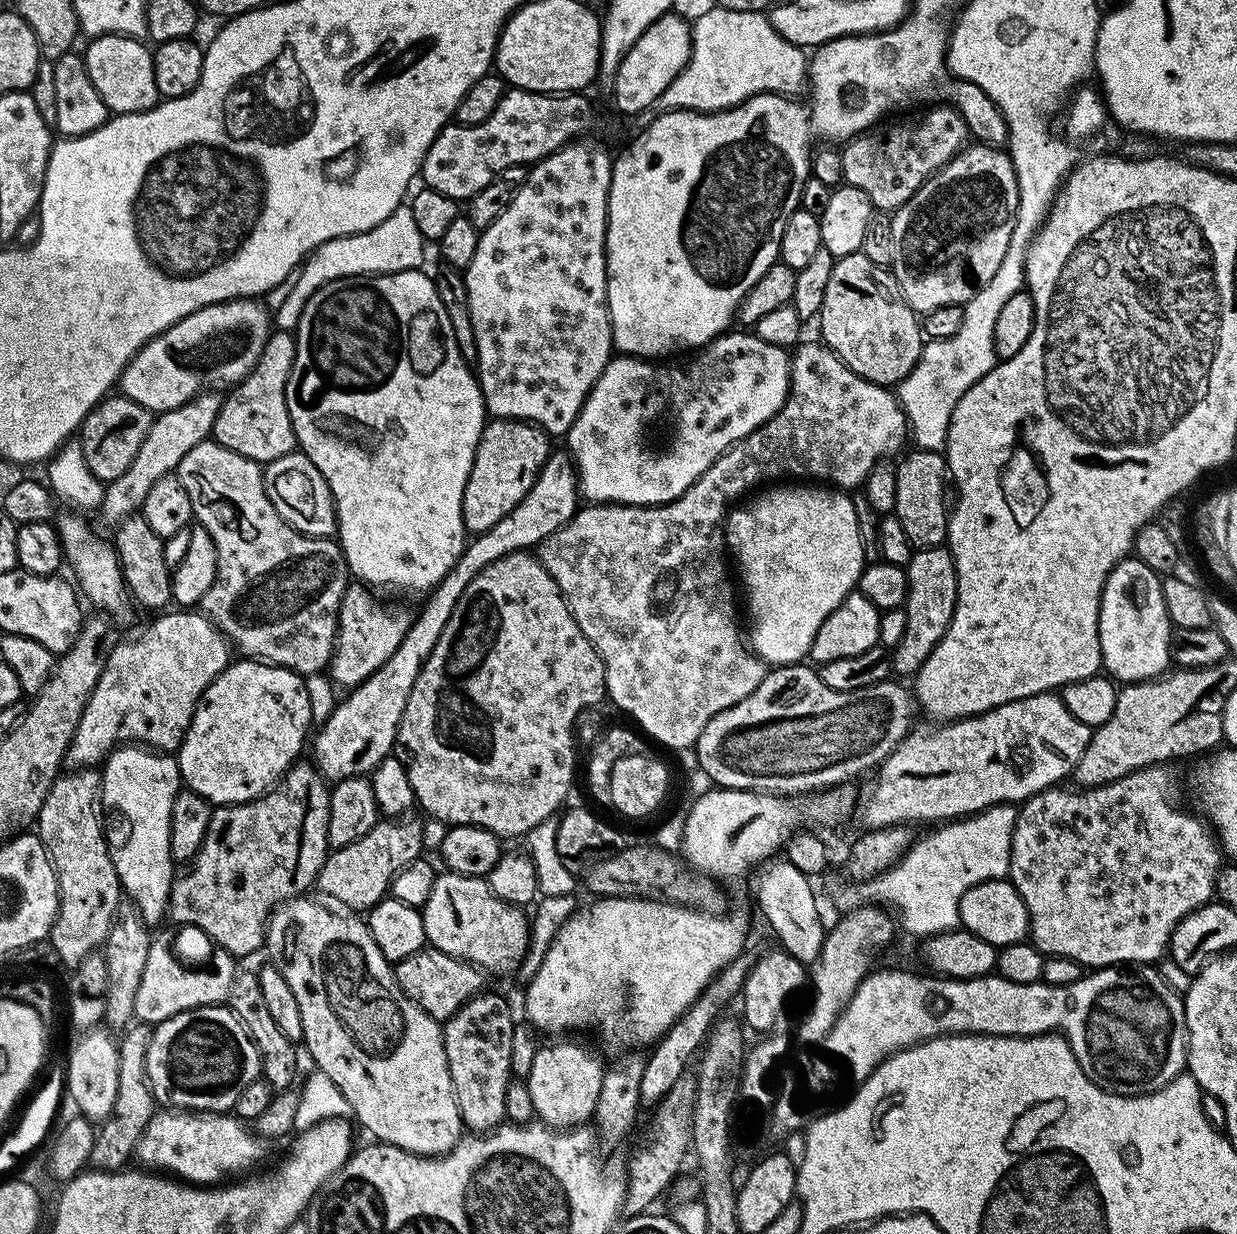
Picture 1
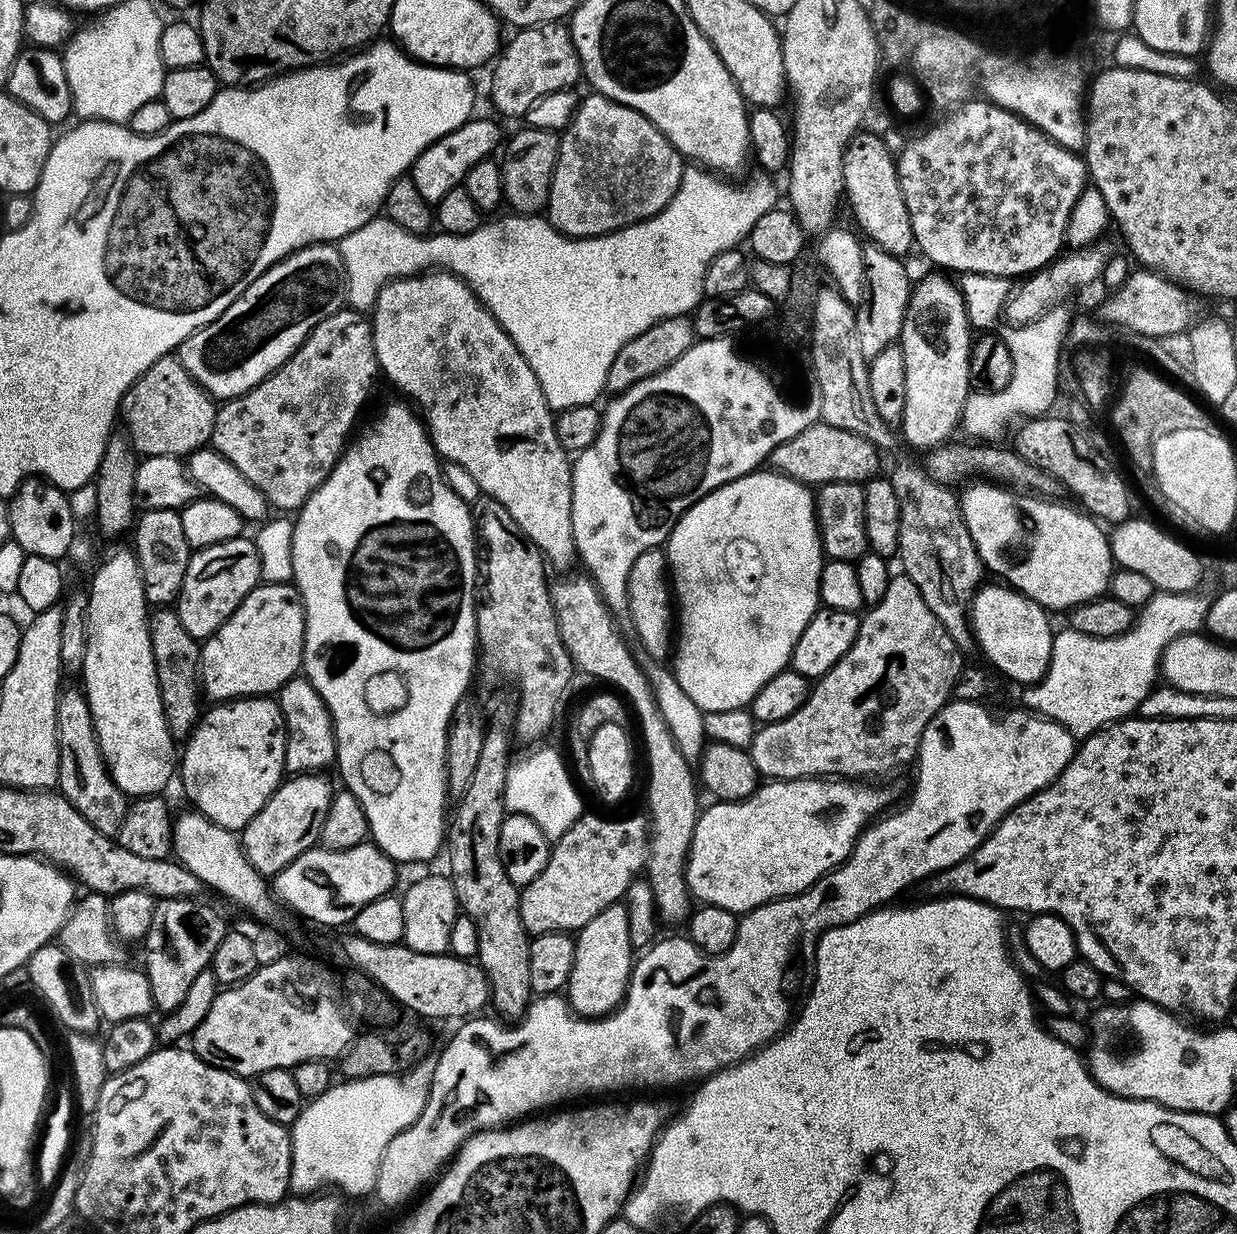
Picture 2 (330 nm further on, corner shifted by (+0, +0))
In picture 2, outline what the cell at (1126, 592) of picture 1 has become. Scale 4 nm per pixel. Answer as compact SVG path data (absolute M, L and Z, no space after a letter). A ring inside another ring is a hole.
M972 482L964 490L958 496L961 512L981 562L989 573L997 572L998 575L1005 576L1000 578L1017 592L1036 600L1045 610L1071 610L1077 604L1099 600L1109 591L1114 571L1110 536L1087 512L1056 504L1060 502L1052 498L1013 490L995 482Z

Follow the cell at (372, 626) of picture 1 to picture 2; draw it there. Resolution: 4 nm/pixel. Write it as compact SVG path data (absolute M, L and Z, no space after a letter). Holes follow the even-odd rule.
M297 674L283 684L278 693L280 709L284 715L286 734L286 754L284 755L284 771L288 774L320 774L324 768L332 768L336 763L336 733L332 731L332 715L322 702L318 690L303 675Z

